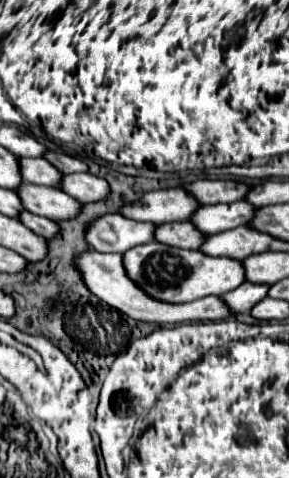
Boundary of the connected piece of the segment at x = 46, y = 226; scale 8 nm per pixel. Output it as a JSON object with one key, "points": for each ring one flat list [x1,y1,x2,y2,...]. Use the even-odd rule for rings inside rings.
{"points":[[23,210,17,218,19,218,19,222,21,222,23,226,27,226,29,230,33,230,35,234,39,234,39,236,43,236,43,238,53,238,53,236,57,234,57,224,55,224,53,220,49,220,49,218,35,216,35,214,25,212,25,210]]}

